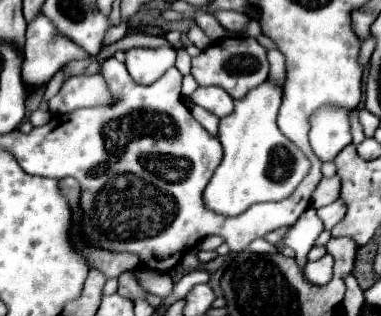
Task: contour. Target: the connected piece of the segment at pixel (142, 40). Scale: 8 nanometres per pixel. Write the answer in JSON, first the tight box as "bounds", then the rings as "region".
{"bounds":[94,33,171,63],"region":[[[128,33],[124,38],[117,41],[112,45],[108,45],[108,47],[104,47],[104,53],[100,53],[100,55],[94,55],[94,59],[98,61],[98,63],[102,63],[102,61],[106,61],[106,59],[110,59],[114,53],[118,50],[127,51],[128,49],[134,47],[160,47],[160,46],[168,46],[171,45],[165,37],[156,37],[144,35],[143,33]]]}

